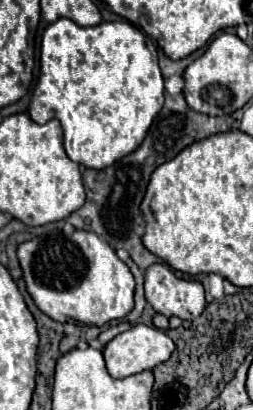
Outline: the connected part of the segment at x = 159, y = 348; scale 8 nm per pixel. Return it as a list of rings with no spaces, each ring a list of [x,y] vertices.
[[[139,324],[139,326],[133,326],[131,330],[127,330],[123,334],[117,334],[103,348],[103,356],[105,356],[107,370],[109,370],[109,374],[113,378],[127,378],[127,376],[139,374],[143,370],[153,370],[157,364],[169,360],[169,356],[173,354],[173,350],[175,350],[175,342],[163,330]]]

